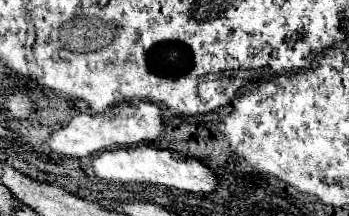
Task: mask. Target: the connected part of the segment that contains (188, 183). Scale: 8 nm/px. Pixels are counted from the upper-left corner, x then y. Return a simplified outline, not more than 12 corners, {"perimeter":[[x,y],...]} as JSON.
{"perimeter":[[150,146],[102,152],[102,180],[214,192],[216,174],[196,158]]}

